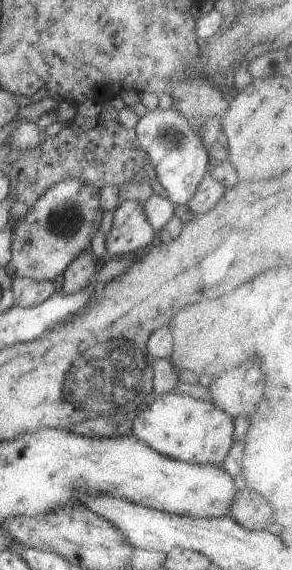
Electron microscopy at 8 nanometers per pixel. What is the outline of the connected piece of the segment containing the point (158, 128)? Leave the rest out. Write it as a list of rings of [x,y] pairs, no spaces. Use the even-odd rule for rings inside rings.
[[[158,106],[148,110],[139,118],[135,131],[140,148],[146,152],[154,165],[157,179],[165,190],[165,196],[176,206],[179,204],[187,206],[200,181],[210,173],[209,152],[200,135],[174,106],[169,109],[161,109]]]

